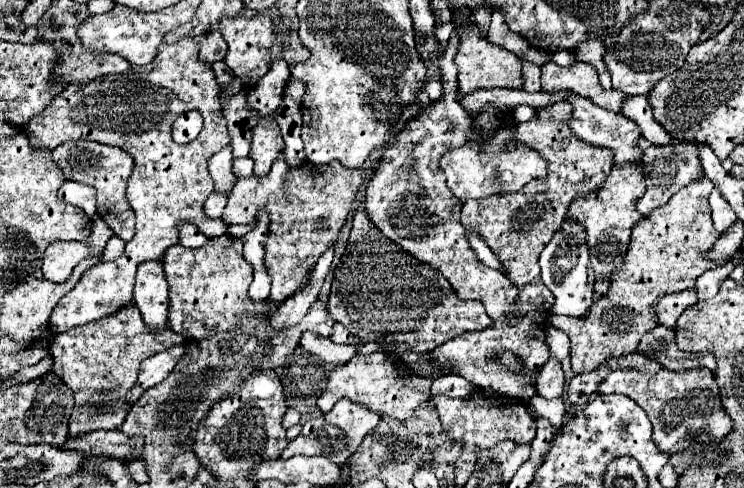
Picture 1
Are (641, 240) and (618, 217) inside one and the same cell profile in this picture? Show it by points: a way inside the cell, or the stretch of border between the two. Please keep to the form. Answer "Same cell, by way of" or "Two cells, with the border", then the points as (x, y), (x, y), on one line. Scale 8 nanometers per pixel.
Two cells, with the border (596, 295), (605, 295), (608, 292), (610, 273), (620, 268), (623, 256), (628, 250), (632, 227), (639, 222), (641, 216)

